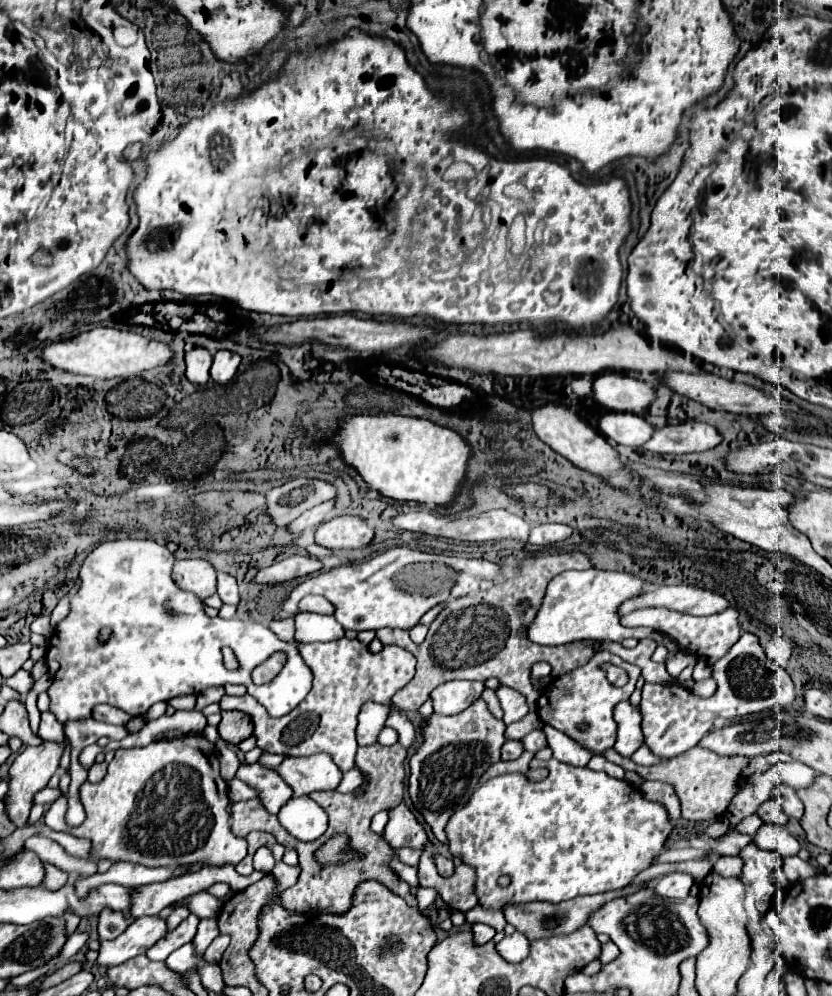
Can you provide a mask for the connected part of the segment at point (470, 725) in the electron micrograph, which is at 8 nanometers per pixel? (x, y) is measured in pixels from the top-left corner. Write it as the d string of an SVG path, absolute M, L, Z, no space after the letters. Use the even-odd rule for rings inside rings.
M481 698L455 716L431 714L429 726L423 732L423 744L409 760L409 794L413 806L423 814L425 822L431 826L439 842L449 842L445 824L449 822L453 812L461 810L469 802L469 796L473 794L473 788L477 786L481 774L491 764L501 760L501 746L505 742L505 724L489 714Z

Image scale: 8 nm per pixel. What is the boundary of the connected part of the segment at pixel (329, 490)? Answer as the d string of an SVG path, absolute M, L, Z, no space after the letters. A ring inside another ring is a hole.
M293 478L267 492L267 514L275 524L291 524L305 510L333 500L337 488L331 482L317 478Z

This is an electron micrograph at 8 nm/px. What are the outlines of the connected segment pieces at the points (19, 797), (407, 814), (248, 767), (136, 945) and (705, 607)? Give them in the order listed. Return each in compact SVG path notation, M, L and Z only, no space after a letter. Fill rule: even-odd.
M43 742L39 746L29 746L25 748L17 758L15 762L11 764L11 770L9 770L9 792L7 792L7 814L11 818L11 822L17 826L17 828L25 828L27 826L27 820L29 820L29 810L31 810L31 800L33 800L33 794L41 788L47 786L49 778L57 772L59 768L59 762L61 762L61 756L63 756L63 750L65 750L65 744L57 744L57 742Z
M401 802L399 806L389 810L389 822L385 826L383 838L393 848L411 846L411 848L421 850L421 846L425 846L425 842L427 842L425 828L417 822L415 814L405 806L405 802Z
M241 762L237 778L259 790L259 800L271 814L277 814L279 808L293 796L289 784L285 784L285 780L281 780L281 776L277 776L273 768L267 768L259 762Z
M145 916L135 920L117 940L99 940L99 958L97 964L101 966L115 966L123 964L129 958L145 954L155 942L165 938L167 934L167 920L161 916Z
M663 586L653 592L647 592L645 596L627 600L619 608L619 614L627 614L643 606L665 606L665 608L679 610L683 614L707 616L729 608L729 600L715 594L713 590L705 590L699 586Z

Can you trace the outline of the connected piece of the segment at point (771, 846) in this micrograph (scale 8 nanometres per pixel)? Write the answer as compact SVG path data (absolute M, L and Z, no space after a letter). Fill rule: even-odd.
M763 824L757 834L753 836L755 844L761 850L773 850L779 852L783 858L789 858L791 854L797 856L797 852L801 850L801 844L797 842L797 838L793 838L785 826L773 826L773 824Z

